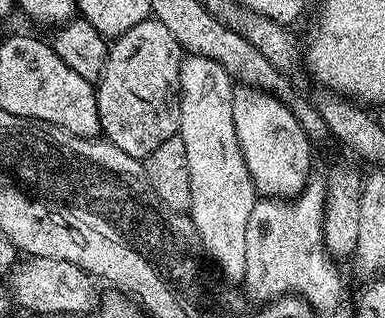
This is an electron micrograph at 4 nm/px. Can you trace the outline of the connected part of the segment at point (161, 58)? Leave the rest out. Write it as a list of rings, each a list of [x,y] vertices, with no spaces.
[[[148,19],[129,27],[110,42],[107,66],[97,82],[95,98],[106,140],[121,151],[146,159],[165,139],[179,131],[179,76],[185,50],[164,23]]]

